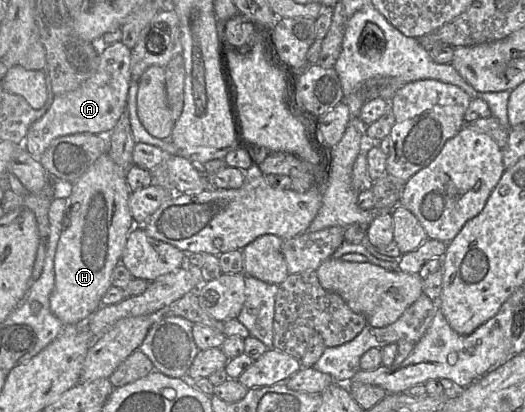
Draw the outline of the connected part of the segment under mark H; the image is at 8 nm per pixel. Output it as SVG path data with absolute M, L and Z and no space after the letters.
M108 153L101 155L95 163L73 184L72 193L70 195L71 213L70 225L61 232L60 240L57 245L55 255L54 269L55 269L55 285L50 295L50 310L58 318L58 320L65 325L76 324L81 321L87 321L88 318L101 306L101 299L111 284L111 274L114 267L120 262L122 253L124 251L127 238L134 227L142 227L137 225L133 220L129 209L129 195L131 191L126 182L126 171L119 167Z

